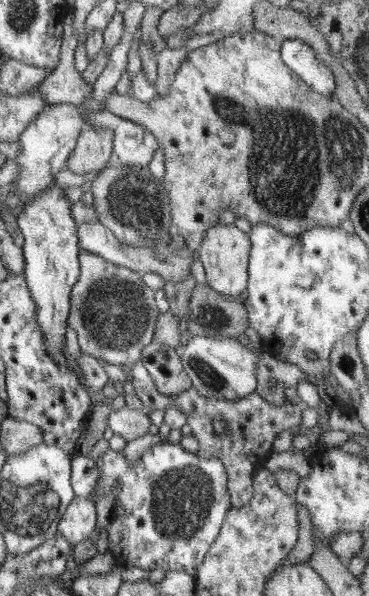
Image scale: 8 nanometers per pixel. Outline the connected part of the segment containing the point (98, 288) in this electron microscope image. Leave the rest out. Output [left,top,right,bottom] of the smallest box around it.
[67,250,160,367]

